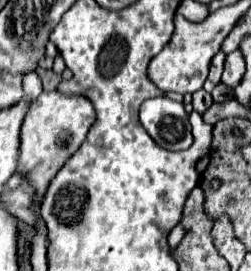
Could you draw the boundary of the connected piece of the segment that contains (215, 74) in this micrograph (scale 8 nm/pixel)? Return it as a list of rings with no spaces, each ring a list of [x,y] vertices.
[[[219,51],[213,61],[211,61],[211,71],[209,71],[209,77],[205,81],[205,89],[211,93],[215,89],[215,85],[221,81],[221,73],[223,73],[223,63],[225,63],[226,54],[223,51]]]

